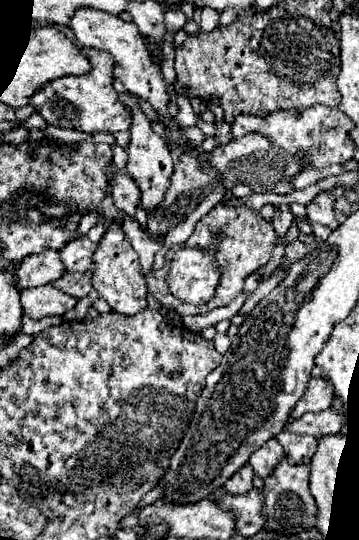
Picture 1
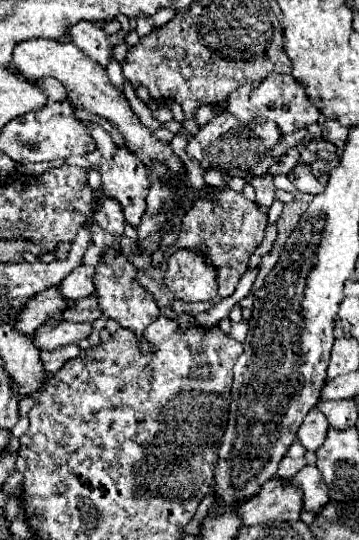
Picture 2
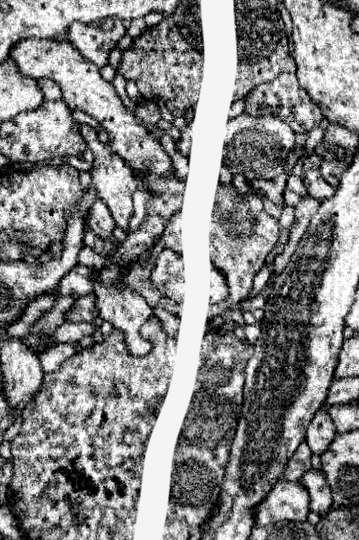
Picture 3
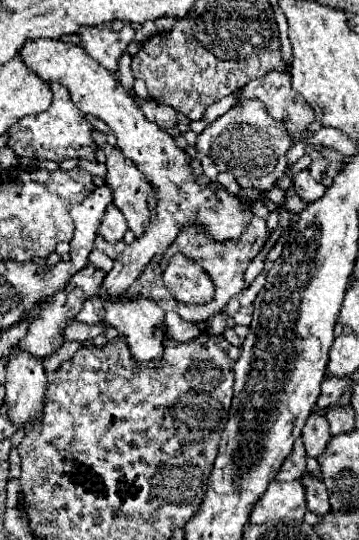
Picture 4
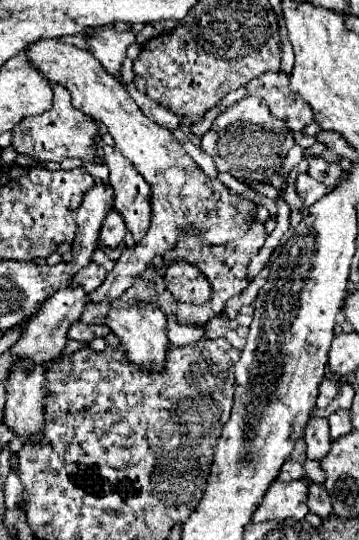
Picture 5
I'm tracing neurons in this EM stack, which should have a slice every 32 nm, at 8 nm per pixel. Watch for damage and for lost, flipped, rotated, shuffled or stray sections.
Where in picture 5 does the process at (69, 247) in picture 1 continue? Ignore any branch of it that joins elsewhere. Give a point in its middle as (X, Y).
(92, 277)

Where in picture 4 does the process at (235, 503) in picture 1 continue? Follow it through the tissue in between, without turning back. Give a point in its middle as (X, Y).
(317, 496)

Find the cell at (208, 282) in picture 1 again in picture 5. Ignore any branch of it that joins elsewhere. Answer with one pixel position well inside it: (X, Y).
(189, 285)

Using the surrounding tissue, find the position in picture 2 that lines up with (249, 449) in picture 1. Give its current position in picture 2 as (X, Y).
(292, 425)

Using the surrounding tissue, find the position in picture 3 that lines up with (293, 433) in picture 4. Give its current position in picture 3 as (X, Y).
(300, 434)

